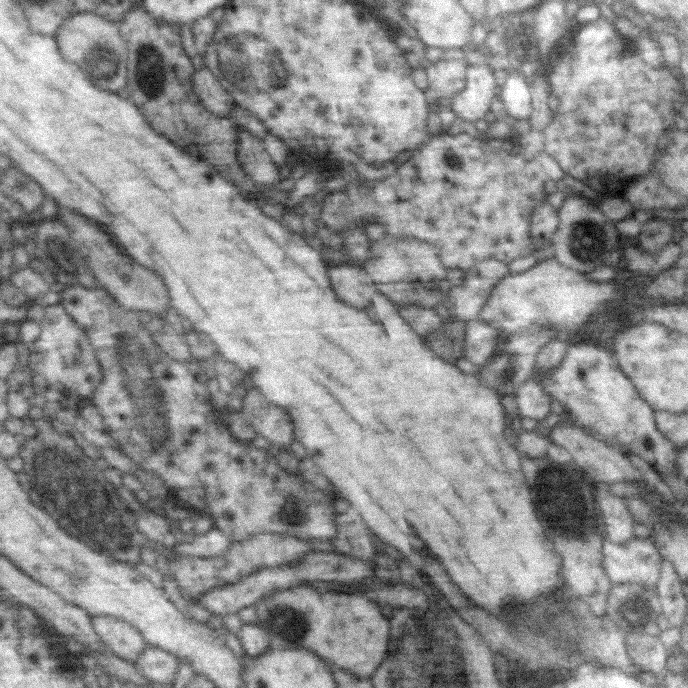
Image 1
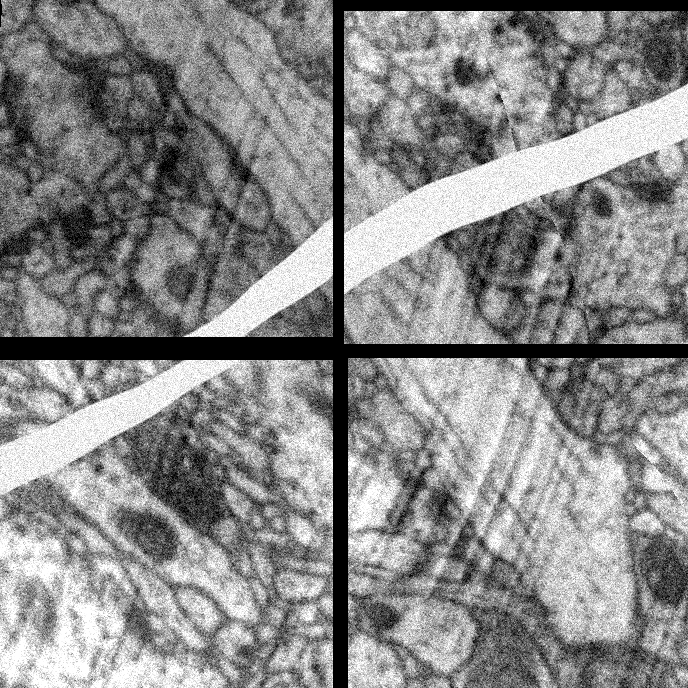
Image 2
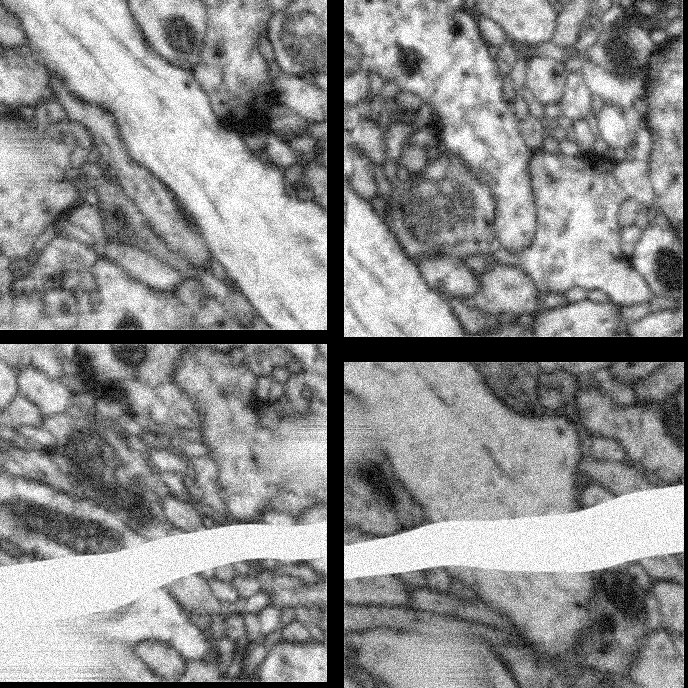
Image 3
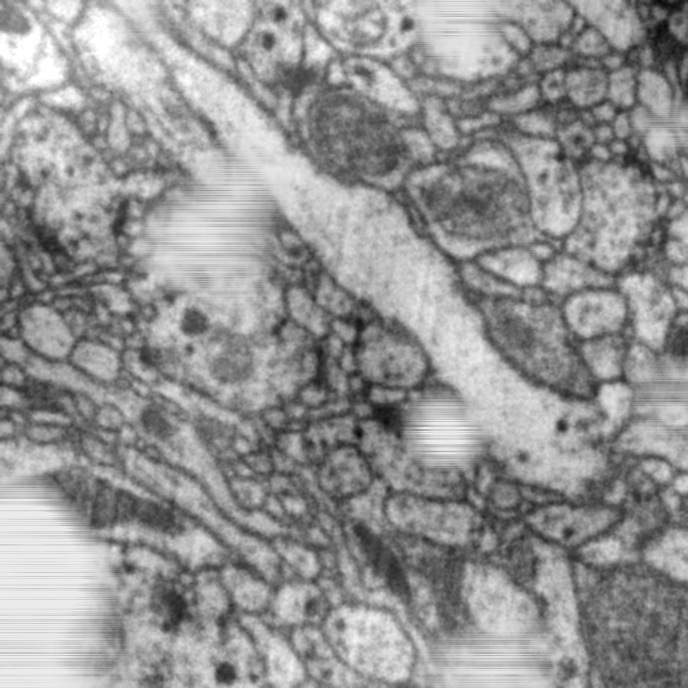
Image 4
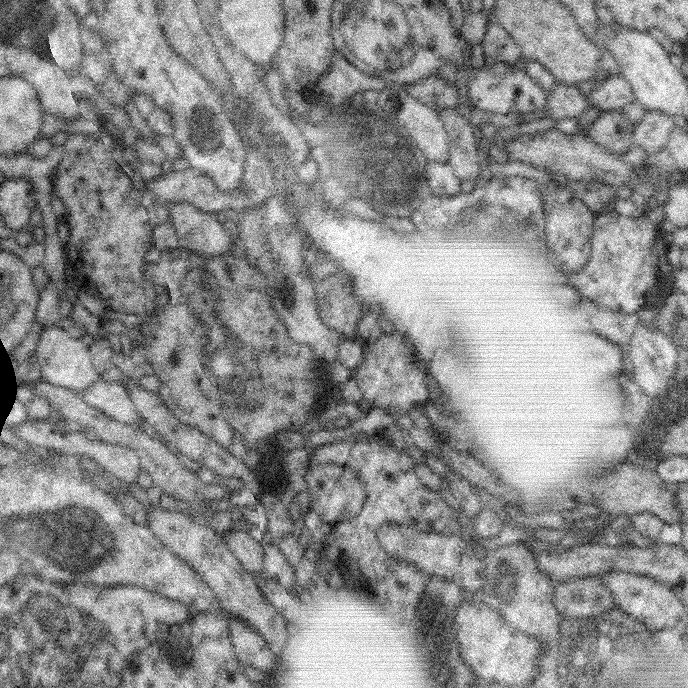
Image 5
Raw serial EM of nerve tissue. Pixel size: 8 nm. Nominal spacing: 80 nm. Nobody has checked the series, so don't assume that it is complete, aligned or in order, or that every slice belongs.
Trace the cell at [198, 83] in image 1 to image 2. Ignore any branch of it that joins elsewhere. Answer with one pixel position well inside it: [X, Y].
[364, 53]

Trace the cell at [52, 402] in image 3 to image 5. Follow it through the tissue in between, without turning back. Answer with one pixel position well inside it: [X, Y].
[111, 398]

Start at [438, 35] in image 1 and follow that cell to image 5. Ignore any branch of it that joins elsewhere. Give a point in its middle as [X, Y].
[547, 32]

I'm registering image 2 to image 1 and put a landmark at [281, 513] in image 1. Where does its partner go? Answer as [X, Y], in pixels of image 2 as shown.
[391, 513]

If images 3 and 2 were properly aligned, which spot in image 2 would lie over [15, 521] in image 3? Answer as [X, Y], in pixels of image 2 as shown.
[72, 509]

